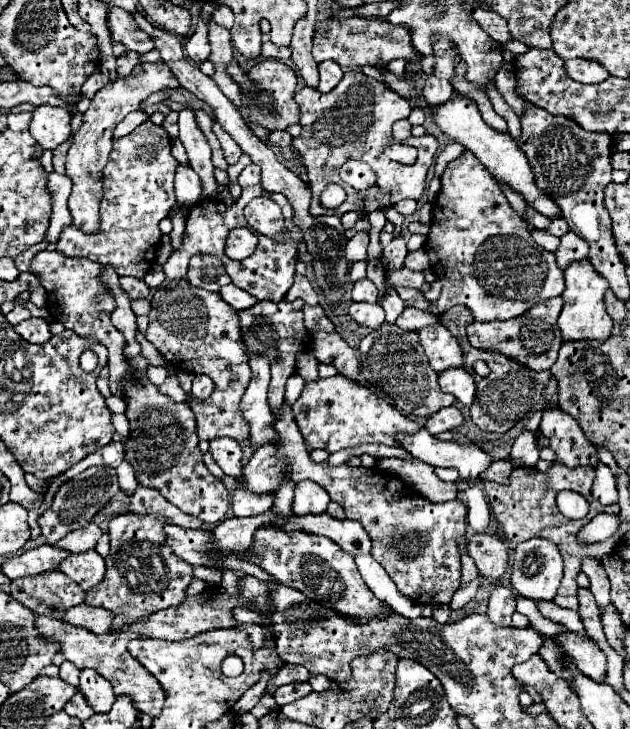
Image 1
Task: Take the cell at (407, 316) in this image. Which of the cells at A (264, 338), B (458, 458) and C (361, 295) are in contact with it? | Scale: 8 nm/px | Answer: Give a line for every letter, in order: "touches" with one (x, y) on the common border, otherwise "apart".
A: apart
B: apart
C: apart

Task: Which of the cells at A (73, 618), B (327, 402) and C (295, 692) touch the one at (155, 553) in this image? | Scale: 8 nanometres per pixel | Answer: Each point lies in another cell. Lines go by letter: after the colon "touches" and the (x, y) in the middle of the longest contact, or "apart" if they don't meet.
A: touches (103, 608)
B: apart
C: apart

